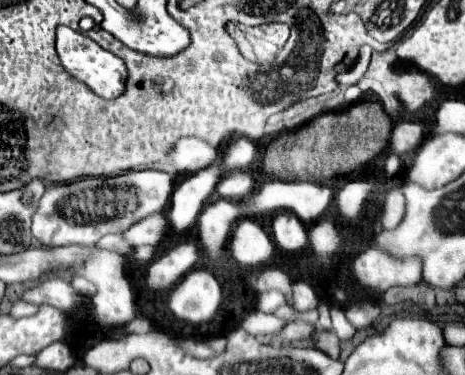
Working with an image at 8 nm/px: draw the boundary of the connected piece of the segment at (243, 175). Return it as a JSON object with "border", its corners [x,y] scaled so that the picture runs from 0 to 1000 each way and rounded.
{"border":[[[501,459],[467,496],[467,517],[492,533],[523,533],[535,523],[535,512],[544,512],[544,480],[531,459]]]}

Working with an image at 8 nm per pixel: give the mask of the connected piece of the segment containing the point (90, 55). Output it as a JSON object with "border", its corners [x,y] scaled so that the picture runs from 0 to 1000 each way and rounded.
{"border":[[[127,69],[123,75],[123,144],[127,144],[131,176],[140,181],[140,192],[148,192],[170,219],[187,224],[217,261],[252,261],[256,245],[269,240],[273,181],[269,181],[265,160],[252,155],[247,144],[222,133],[213,117],[204,117],[196,101],[178,96],[174,85],[161,85],[144,69]]]}

